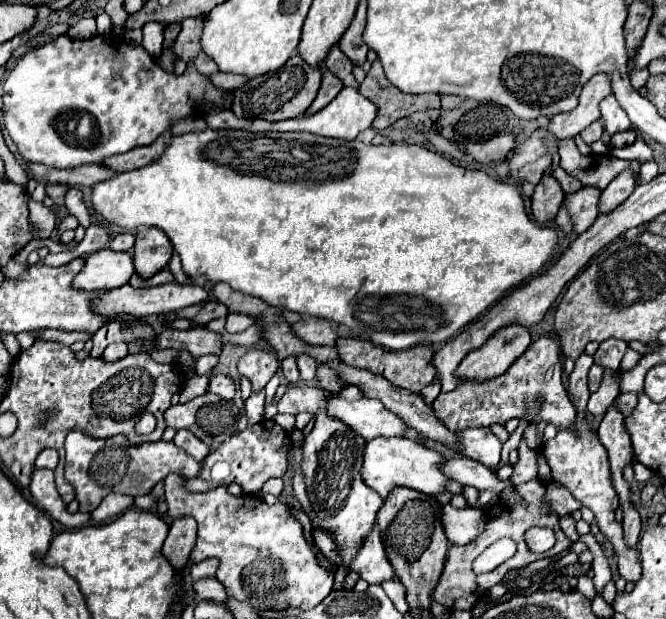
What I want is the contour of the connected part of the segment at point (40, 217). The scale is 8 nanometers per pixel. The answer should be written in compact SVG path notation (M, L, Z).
M27 194L27 206L31 212L31 222L37 224L41 230L39 238L49 238L51 232L55 230L55 214L43 202L35 202L31 194Z

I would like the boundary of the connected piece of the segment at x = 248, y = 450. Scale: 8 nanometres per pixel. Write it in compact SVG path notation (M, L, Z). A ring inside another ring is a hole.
M263 420L259 424L253 424L253 426L237 432L229 440L225 440L215 452L211 452L203 460L199 476L185 478L183 486L189 492L207 492L207 490L213 490L221 484L237 482L245 492L259 492L261 486L269 478L273 478L273 476L279 478L287 470L287 454L283 452L285 436L287 436L287 432L281 426L273 424L271 420Z

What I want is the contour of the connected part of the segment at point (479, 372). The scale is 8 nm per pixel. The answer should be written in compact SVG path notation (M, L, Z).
M503 328L497 336L491 336L487 344L463 358L459 376L465 380L485 380L503 374L531 344L525 328Z

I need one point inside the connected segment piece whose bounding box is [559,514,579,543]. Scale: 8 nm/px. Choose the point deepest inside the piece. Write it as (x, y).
(567, 523)

